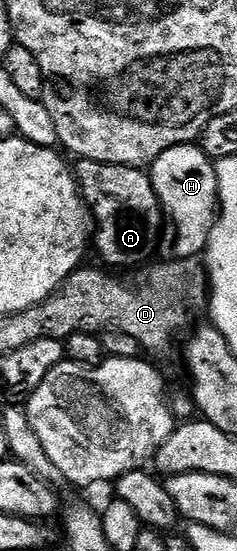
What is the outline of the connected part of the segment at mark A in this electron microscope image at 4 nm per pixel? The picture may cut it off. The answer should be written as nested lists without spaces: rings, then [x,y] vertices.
[[[77,159],[75,163],[74,175],[80,185],[80,195],[90,209],[91,219],[100,223],[100,237],[97,240],[95,237],[94,248],[100,251],[103,263],[112,270],[136,268],[146,263],[159,250],[164,224],[166,228],[166,217],[151,175],[143,168],[106,162]]]

